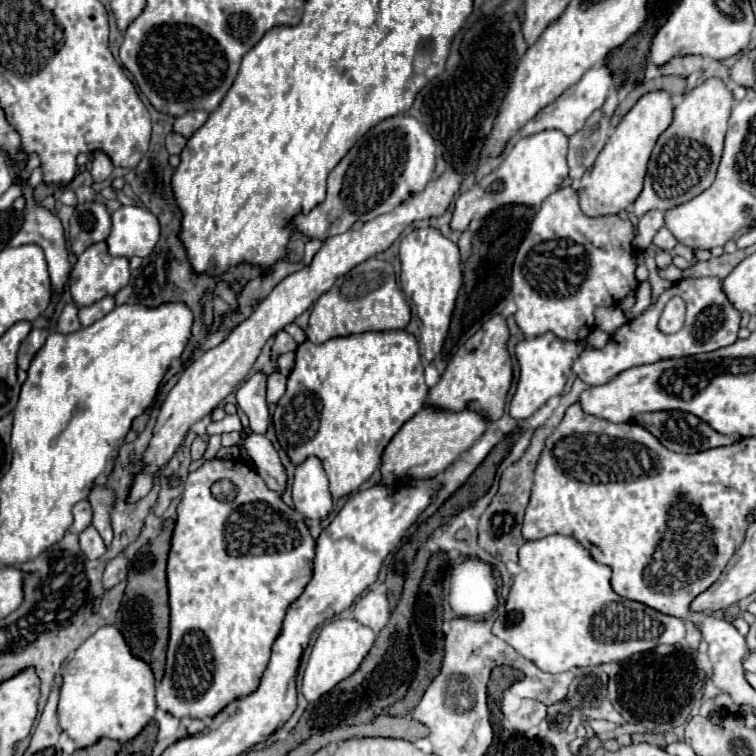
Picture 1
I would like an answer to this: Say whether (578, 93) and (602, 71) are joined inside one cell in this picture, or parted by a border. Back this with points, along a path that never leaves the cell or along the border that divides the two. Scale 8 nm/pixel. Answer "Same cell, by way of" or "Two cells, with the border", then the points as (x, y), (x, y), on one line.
Same cell, by way of (589, 84)

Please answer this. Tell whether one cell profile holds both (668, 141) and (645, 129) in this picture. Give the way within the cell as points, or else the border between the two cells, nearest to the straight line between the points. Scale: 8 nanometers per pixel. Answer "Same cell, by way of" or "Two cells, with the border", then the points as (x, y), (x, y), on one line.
Two cells, with the border (630, 210), (633, 202), (637, 200), (642, 192), (648, 163), (655, 144), (659, 136), (669, 128), (673, 121), (675, 104)

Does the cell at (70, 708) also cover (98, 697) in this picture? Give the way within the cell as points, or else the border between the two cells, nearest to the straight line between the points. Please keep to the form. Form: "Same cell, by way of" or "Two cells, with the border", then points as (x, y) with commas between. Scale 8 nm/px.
Same cell, by way of (82, 701)

